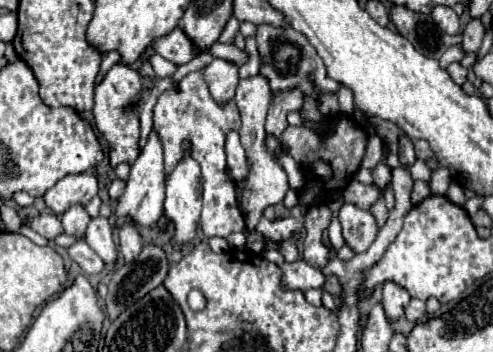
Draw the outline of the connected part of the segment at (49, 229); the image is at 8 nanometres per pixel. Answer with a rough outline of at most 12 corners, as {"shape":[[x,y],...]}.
{"shape":[[40,214],[22,220],[46,240],[62,234],[62,224],[54,214]]}

